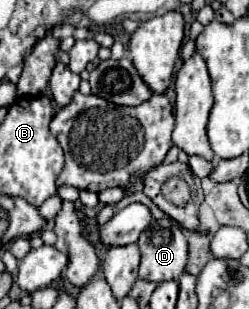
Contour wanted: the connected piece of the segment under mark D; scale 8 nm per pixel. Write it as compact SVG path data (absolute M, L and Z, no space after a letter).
M153 220L139 236L137 246L141 250L141 280L161 284L177 280L183 274L187 264L187 240L175 220Z

